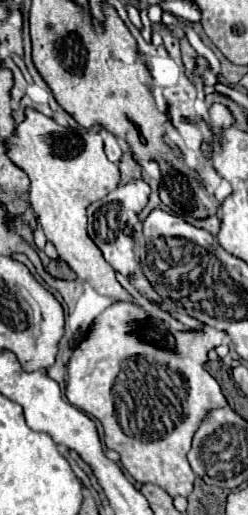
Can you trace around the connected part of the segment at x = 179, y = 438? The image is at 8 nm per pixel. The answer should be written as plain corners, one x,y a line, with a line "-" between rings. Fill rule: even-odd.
115,302
107,308
95,320
89,336
79,344
67,364
69,378
65,394
69,404
103,424
105,446
119,452
123,470
135,482
157,484
171,498
187,496
193,490
195,480
187,462
193,432
207,410
227,406
219,384
207,370
203,370
209,346
215,348
215,344
221,344
227,334
211,326
205,326
203,332
175,332
175,340
183,340
183,354
165,352
137,340
133,334
147,316
147,312
131,302
-
113,386
117,396
123,396
125,422
135,422
135,430
149,430
149,438
143,436
143,432
127,434
123,430
117,420
-
125,394
131,396
131,406
127,406

